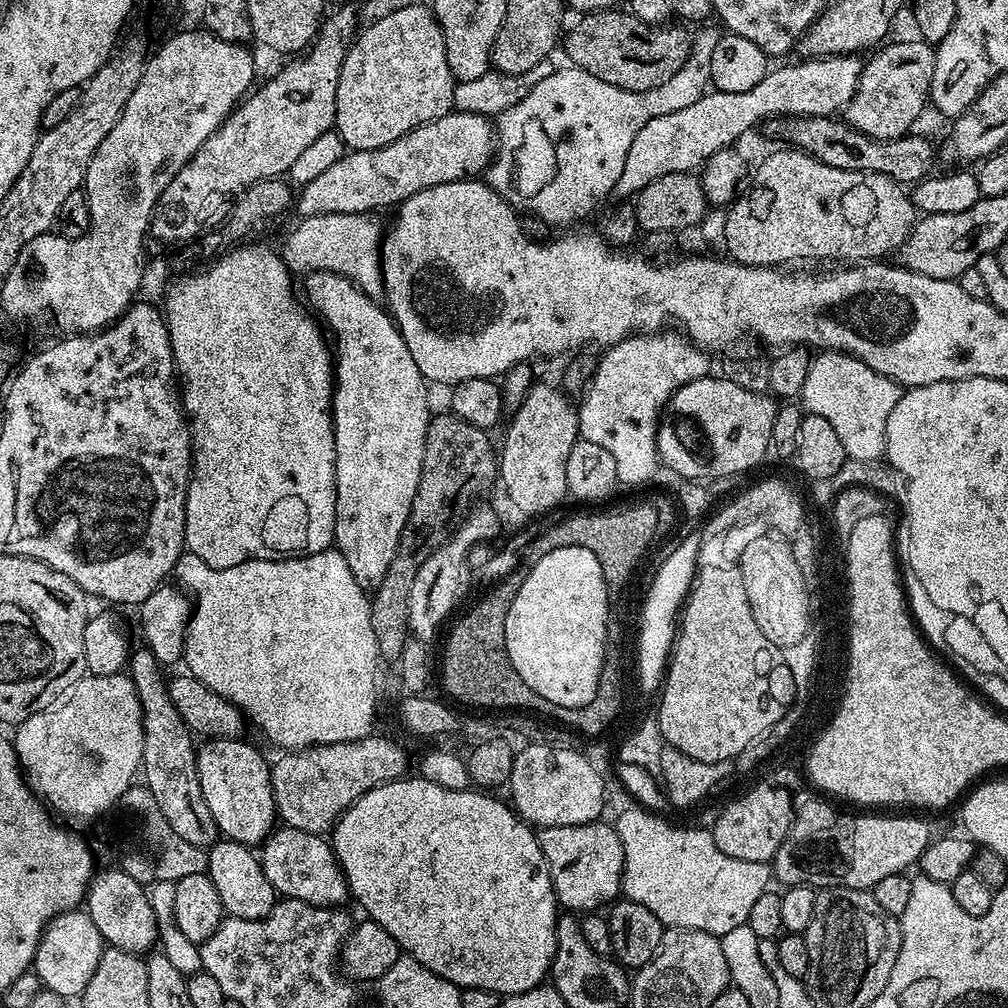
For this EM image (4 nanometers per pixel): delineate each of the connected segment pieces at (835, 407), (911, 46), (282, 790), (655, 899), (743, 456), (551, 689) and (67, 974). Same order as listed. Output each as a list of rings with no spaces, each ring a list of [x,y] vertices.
[[[821,351],[812,356],[812,365],[806,374],[806,382],[802,386],[799,399],[805,413],[826,418],[834,431],[838,433],[838,439],[842,441],[842,450],[846,450],[850,460],[878,460],[885,455],[884,440],[886,438],[886,418],[890,418],[890,410],[898,406],[902,389],[899,384],[878,374],[878,370],[870,370],[866,362],[862,362],[853,356],[847,356],[845,352]]]
[[[919,38],[900,40],[897,44],[887,44],[885,43],[879,49],[881,52],[877,56],[867,57],[858,82],[858,90],[846,109],[848,125],[863,136],[870,137],[871,140],[897,140],[900,136],[909,135],[913,131],[912,123],[923,114],[924,107],[927,109],[930,104],[934,62],[936,61],[935,47]]]
[[[373,734],[364,740],[354,742],[342,742],[341,744],[319,744],[316,748],[301,748],[289,751],[281,755],[277,764],[271,765],[272,789],[274,790],[274,802],[279,819],[287,827],[297,828],[303,832],[324,834],[335,825],[340,815],[362,798],[370,790],[382,786],[386,782],[394,782],[401,779],[409,771],[408,756],[400,744],[387,740],[384,736]]]
[[[631,806],[632,808],[624,808],[620,812],[620,817],[614,820],[614,827],[618,838],[622,838],[622,850],[624,851],[624,883],[622,892],[625,897],[634,902],[638,902],[642,906],[646,906],[646,910],[650,910],[659,918],[661,924],[674,928],[689,928],[690,930],[702,930],[709,932],[711,936],[722,937],[726,934],[726,930],[734,930],[734,926],[742,926],[748,923],[750,918],[750,909],[754,906],[755,900],[762,898],[762,894],[769,891],[768,876],[770,880],[770,868],[768,864],[762,862],[742,862],[738,858],[730,858],[726,854],[722,854],[722,850],[718,850],[718,846],[714,842],[711,831],[700,828],[675,828],[672,824],[667,824],[663,820],[664,816],[657,814],[655,811],[641,806]]]
[[[709,374],[682,386],[664,405],[656,426],[656,455],[659,463],[684,480],[717,480],[727,476],[739,477],[739,472],[756,468],[770,452],[772,427],[778,404],[771,395],[742,390],[723,375]]]
[[[582,545],[565,546],[546,554],[530,570],[514,602],[510,602],[510,614],[506,614],[508,657],[514,670],[518,670],[518,678],[522,678],[534,694],[546,698],[546,702],[554,702],[559,708],[582,708],[595,698],[607,643],[608,591],[602,566],[594,554]]]
[[[87,911],[63,912],[61,916],[55,916],[44,929],[44,937],[40,940],[34,961],[36,977],[47,991],[54,994],[69,998],[83,997],[90,978],[94,978],[94,970],[98,970],[105,947],[102,934],[98,934],[98,926],[94,926]]]

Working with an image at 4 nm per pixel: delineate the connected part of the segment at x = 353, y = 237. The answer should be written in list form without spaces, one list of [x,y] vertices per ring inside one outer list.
[[[318,213],[303,218],[300,225],[284,240],[284,264],[293,274],[333,272],[357,284],[373,298],[384,291],[384,275],[380,269],[382,228],[375,215],[362,213]]]

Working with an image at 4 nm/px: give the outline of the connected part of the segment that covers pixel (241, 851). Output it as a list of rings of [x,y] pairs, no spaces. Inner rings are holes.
[[[220,838],[207,849],[206,856],[206,871],[214,882],[214,890],[218,890],[218,898],[222,898],[225,913],[243,920],[261,920],[270,915],[272,907],[278,903],[278,893],[262,870],[259,855],[249,845]]]

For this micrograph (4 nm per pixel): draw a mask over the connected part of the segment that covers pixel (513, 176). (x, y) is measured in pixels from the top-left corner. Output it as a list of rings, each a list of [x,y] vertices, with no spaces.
[[[703,28],[699,29],[699,31],[701,30],[700,33],[695,33],[692,36],[692,49],[688,55],[688,61],[682,66],[682,70],[678,70],[678,74],[674,74],[674,78],[670,78],[670,82],[662,82],[662,86],[658,86],[654,90],[646,90],[645,92],[622,90],[618,86],[610,86],[610,82],[602,82],[602,78],[594,78],[594,74],[590,74],[581,68],[557,67],[550,74],[550,78],[544,78],[542,82],[538,82],[538,86],[534,86],[530,90],[530,94],[526,94],[526,98],[522,98],[522,102],[510,106],[510,110],[500,113],[495,121],[494,128],[498,133],[498,155],[486,169],[486,183],[521,213],[527,214],[529,212],[530,215],[537,216],[538,219],[545,220],[548,224],[575,225],[572,224],[575,220],[582,219],[591,208],[598,207],[604,199],[607,201],[611,197],[614,186],[622,174],[622,166],[626,166],[626,154],[630,151],[630,145],[634,143],[634,134],[638,134],[638,130],[642,130],[644,123],[654,116],[670,114],[674,110],[682,110],[682,106],[690,106],[693,102],[698,102],[698,98],[702,98],[709,91],[712,78],[710,74],[710,57],[714,54],[714,46],[718,46],[721,33],[719,31],[715,32],[712,28]]]

